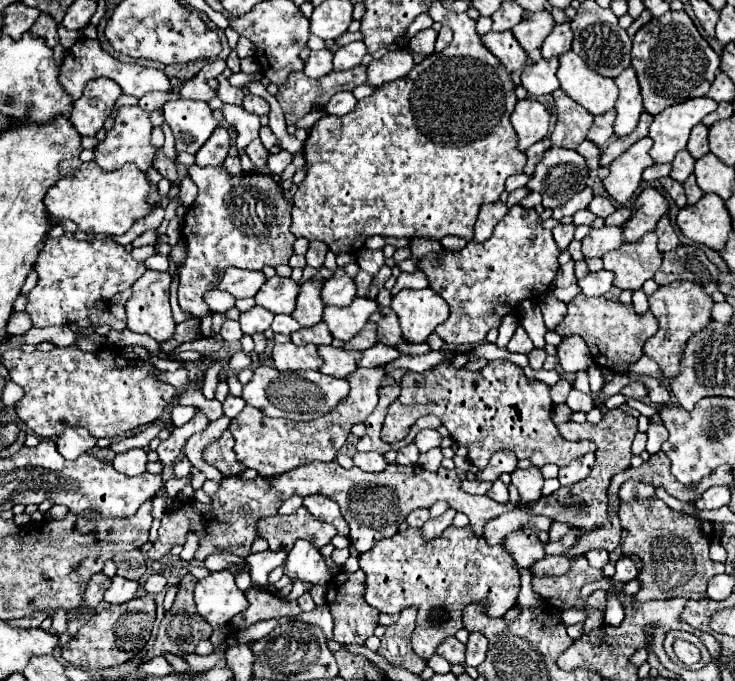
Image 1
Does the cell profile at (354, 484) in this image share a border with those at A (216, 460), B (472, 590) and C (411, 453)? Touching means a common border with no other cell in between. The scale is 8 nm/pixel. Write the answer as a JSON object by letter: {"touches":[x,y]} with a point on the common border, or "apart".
{"A":{"touches":[231,475]},"B":{"touches":[378,541]},"C":{"touches":[405,464]}}

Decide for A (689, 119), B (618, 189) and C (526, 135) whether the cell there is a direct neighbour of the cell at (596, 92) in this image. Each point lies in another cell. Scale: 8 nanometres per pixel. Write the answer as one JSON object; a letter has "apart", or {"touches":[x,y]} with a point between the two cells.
{"A":"apart","B":"apart","C":"apart"}

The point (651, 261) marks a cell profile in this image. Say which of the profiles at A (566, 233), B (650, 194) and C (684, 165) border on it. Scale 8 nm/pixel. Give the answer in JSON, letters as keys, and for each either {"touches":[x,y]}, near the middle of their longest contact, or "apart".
{"A":"apart","B":{"touches":[639,238]},"C":"apart"}

